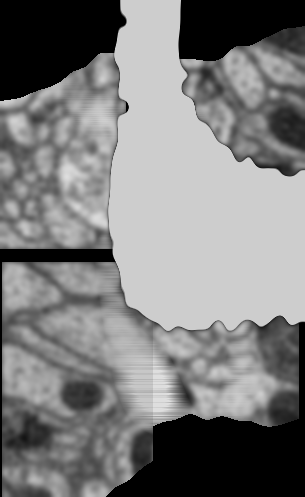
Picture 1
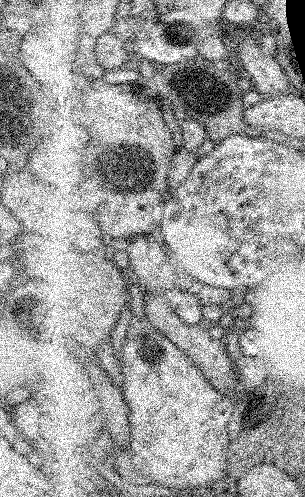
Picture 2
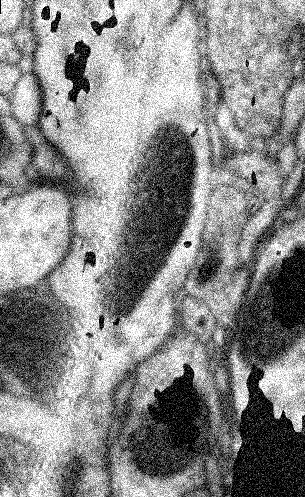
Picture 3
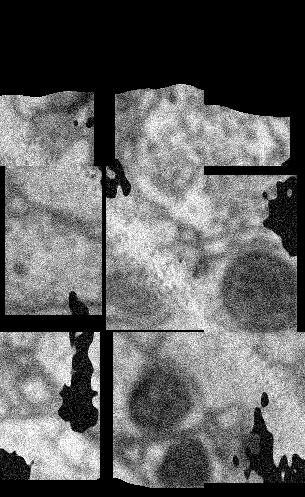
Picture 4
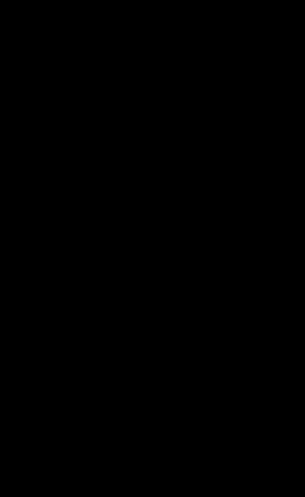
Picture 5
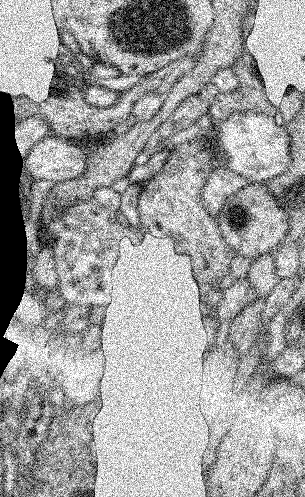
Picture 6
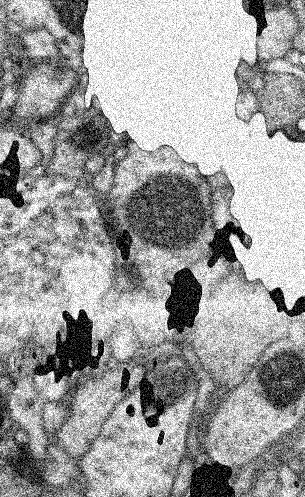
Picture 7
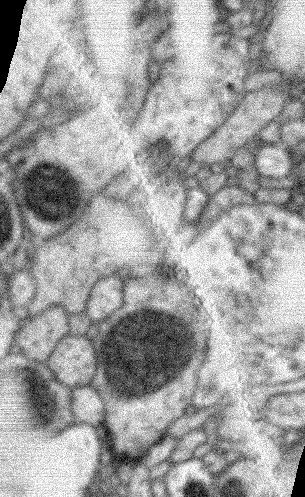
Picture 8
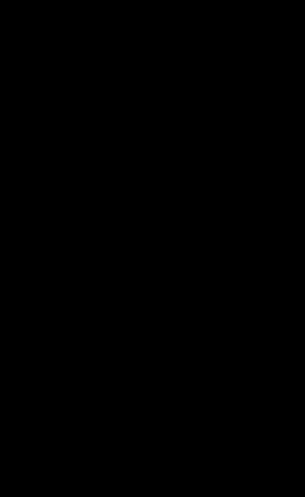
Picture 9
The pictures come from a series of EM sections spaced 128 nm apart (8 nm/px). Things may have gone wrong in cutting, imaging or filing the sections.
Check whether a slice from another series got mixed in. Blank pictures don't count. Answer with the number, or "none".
3

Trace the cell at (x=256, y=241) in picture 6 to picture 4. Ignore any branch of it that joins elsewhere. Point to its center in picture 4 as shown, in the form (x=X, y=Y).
(x=288, y=340)

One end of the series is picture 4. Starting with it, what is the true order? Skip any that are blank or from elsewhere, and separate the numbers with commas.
4, 8, 7, 2, 1, 6

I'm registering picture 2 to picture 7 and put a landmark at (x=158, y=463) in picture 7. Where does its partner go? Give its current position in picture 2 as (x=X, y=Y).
(x=154, y=433)

